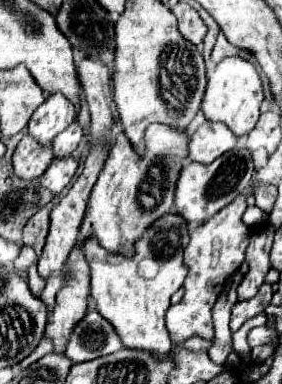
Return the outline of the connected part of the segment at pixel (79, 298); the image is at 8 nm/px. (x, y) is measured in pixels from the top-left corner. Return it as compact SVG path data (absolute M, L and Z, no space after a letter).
M75 246L69 256L65 276L67 276L67 286L57 294L57 304L49 318L51 324L47 324L47 328L45 328L45 336L53 340L55 352L65 352L65 342L67 342L73 326L87 312L89 266L87 266L79 246Z

